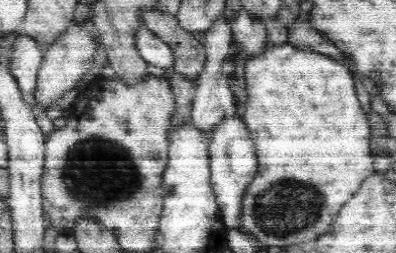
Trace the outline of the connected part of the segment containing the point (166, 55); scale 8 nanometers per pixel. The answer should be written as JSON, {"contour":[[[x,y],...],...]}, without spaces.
{"contour":[[[146,27],[140,32],[140,53],[149,64],[173,69],[175,50],[172,44],[165,42],[161,36]]]}

